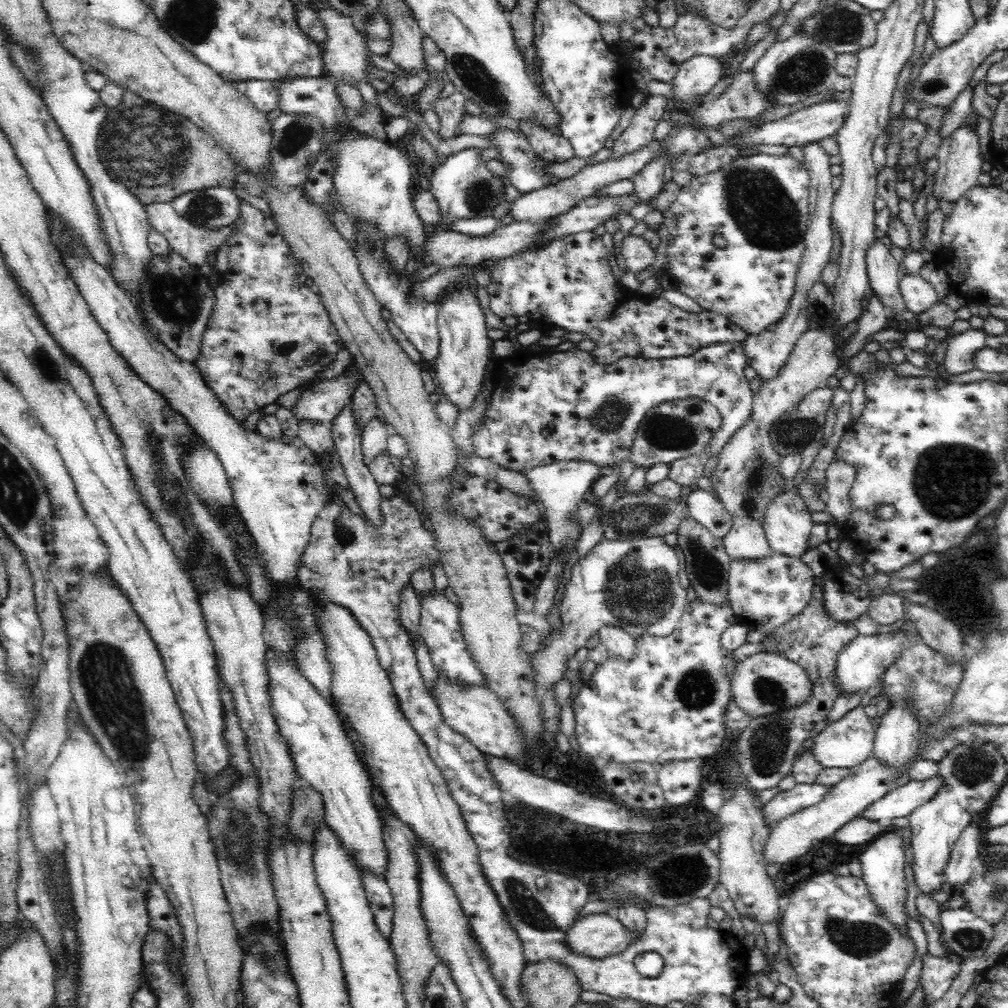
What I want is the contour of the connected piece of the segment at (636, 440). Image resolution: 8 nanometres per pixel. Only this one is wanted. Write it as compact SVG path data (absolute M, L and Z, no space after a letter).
M694 396L686 399L664 400L646 412L640 420L630 446L635 468L649 469L659 462L671 463L678 458L694 456L704 450L708 438L720 428L722 417L713 404Z

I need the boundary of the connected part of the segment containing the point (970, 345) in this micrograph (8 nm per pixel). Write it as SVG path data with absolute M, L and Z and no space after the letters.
M971 327L968 331L955 336L947 348L942 364L948 375L960 375L973 369L974 350L985 345L987 334L982 328Z

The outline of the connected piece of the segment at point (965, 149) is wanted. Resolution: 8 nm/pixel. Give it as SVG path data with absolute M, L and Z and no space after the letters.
M965 125L958 128L950 138L942 140L944 143L936 154L936 160L940 163L933 190L933 197L936 202L944 200L953 204L956 199L962 198L970 190L970 187L976 186L978 178L983 174L981 172L983 161L977 130L969 130L965 128Z

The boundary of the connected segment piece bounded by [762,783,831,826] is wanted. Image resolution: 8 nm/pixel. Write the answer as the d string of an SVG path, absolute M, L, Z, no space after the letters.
M798 784L791 790L780 791L769 802L762 806L762 819L764 825L772 826L787 816L800 812L816 802L822 800L822 796L828 792L831 786L812 784Z

